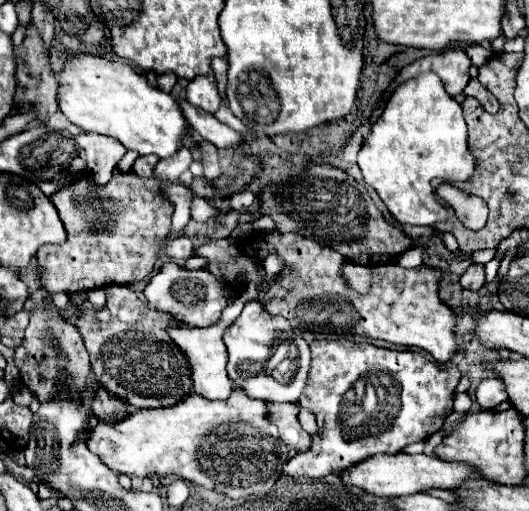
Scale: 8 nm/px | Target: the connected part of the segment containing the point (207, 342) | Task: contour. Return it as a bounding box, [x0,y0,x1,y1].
[168,282,256,399]

